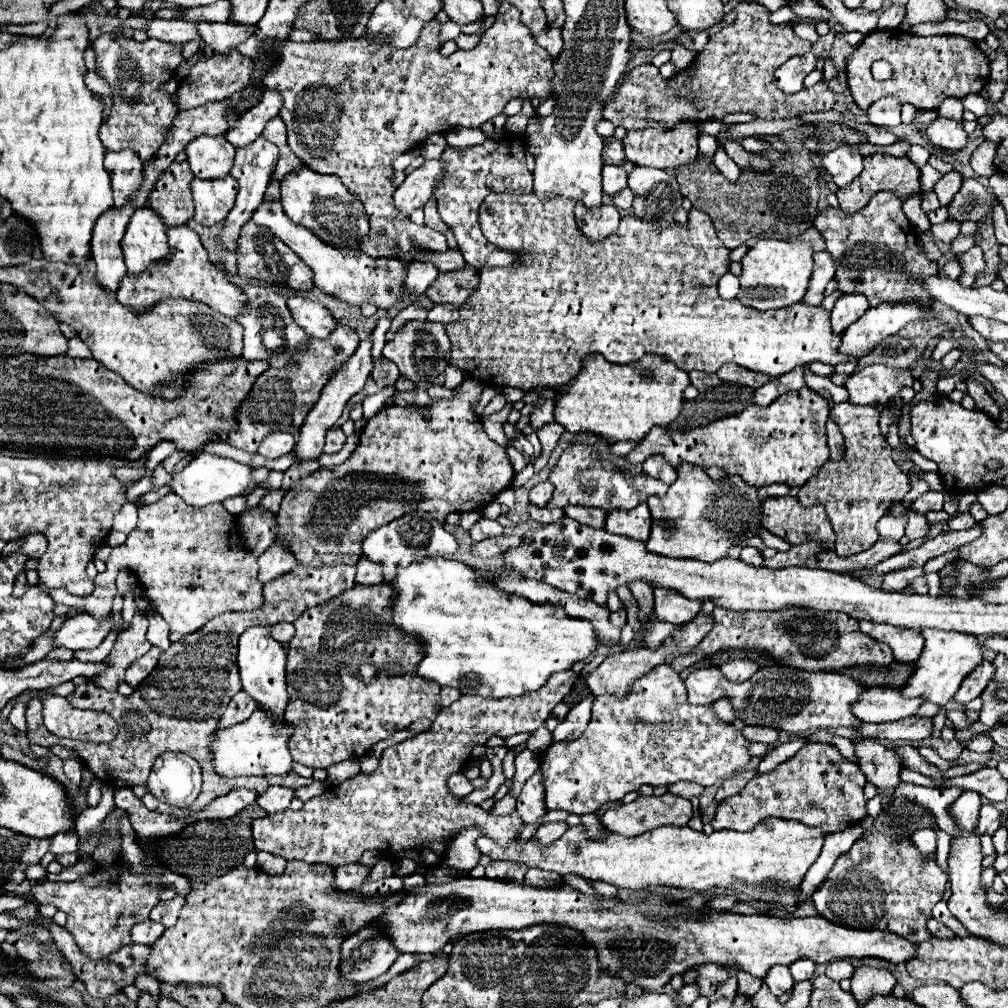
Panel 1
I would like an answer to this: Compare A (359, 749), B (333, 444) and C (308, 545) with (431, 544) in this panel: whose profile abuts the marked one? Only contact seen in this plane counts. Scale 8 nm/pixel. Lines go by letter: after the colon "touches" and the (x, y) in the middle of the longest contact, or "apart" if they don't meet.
A: touches (376, 562)
B: apart
C: touches (397, 518)

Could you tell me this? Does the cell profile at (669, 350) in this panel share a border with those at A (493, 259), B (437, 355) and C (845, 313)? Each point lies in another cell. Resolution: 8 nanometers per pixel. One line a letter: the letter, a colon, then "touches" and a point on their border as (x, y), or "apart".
A: touches (488, 239)
B: touches (450, 344)
C: touches (832, 328)

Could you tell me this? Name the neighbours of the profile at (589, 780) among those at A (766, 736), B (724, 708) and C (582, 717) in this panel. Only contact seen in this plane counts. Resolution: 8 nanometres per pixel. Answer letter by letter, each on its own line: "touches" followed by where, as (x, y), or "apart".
A: touches (745, 736)
B: touches (718, 716)
C: touches (583, 730)

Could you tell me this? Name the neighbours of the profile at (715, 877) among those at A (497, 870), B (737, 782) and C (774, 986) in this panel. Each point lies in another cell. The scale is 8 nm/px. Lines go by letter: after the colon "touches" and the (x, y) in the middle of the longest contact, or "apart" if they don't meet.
A: touches (503, 859)
B: apart
C: apart

